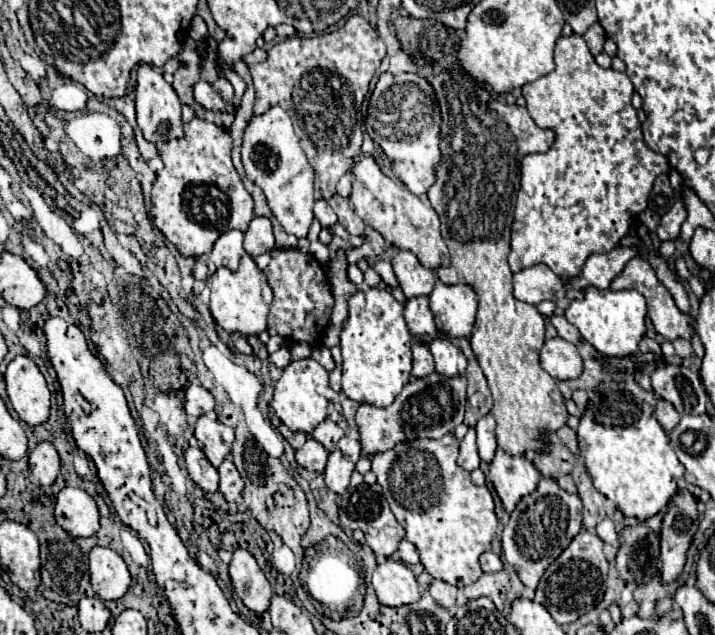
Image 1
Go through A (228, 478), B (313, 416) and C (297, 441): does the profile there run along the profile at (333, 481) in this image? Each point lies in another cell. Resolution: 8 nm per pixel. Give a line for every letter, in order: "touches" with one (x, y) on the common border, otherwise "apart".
A: apart
B: apart
C: apart

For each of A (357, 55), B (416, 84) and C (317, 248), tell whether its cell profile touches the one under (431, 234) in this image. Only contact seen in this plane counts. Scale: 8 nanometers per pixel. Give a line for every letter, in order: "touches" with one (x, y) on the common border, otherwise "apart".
A: touches (355, 159)
B: touches (406, 186)
C: apart

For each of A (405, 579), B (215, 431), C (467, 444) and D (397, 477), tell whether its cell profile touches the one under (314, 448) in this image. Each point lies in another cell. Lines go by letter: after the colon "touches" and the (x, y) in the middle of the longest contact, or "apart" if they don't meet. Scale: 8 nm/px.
A: apart
B: apart
C: apart
D: apart

